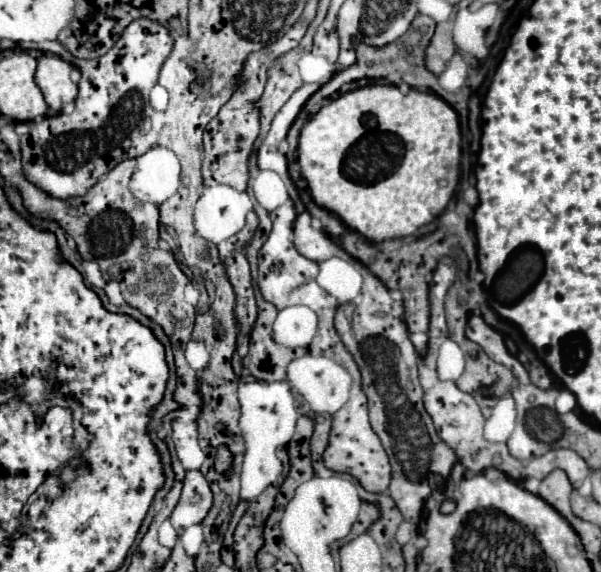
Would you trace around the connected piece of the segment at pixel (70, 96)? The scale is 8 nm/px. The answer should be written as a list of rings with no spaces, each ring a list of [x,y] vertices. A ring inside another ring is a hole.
[[[42,54],[36,70],[36,84],[40,86],[46,104],[60,112],[78,96],[78,86],[70,80],[72,66],[56,54]]]

